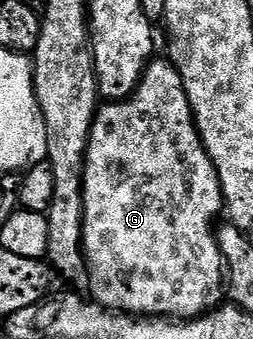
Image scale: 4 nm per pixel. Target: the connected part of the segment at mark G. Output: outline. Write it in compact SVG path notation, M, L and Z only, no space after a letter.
M152 58L141 81L128 99L107 101L95 113L95 120L87 142L87 156L83 162L83 258L85 260L85 280L91 286L90 298L108 311L126 311L144 317L174 317L176 319L198 319L209 311L214 311L225 299L225 268L223 254L219 248L217 222L215 218L224 214L221 181L217 169L204 149L195 124L195 118L181 81L181 73L166 58Z

